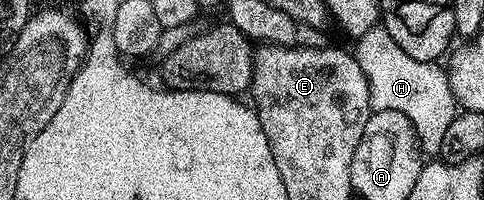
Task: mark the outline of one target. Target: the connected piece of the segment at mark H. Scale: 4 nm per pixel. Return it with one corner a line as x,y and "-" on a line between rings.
376,27
365,31
358,40
359,66
365,71
365,79
369,83
369,99
374,112
401,111
419,140
419,148
424,154
438,154
441,139
445,139
445,131
449,123
453,123
457,112
457,102
451,90
451,79
446,68
434,61
413,59
413,55
405,55
401,47
389,35
389,31

